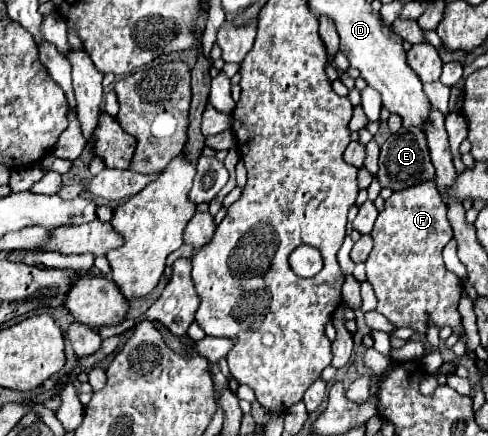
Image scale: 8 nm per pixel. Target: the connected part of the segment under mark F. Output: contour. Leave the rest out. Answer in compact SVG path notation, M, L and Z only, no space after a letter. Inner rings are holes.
M420 183L412 189L392 193L372 229L374 249L365 261L366 276L374 287L378 301L376 311L394 327L410 327L416 333L426 333L430 325L436 325L438 329L450 327L458 331L460 339L466 343L468 339L458 313L462 281L444 267L440 255L444 245L452 239L452 227L446 215L448 205L434 185ZM416 285L422 293L420 289L416 293ZM400 301L404 301L404 307L400 307Z

